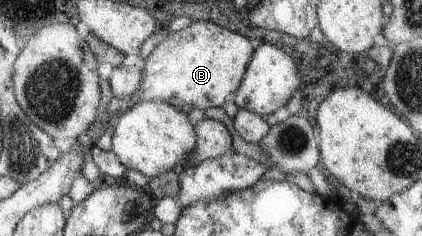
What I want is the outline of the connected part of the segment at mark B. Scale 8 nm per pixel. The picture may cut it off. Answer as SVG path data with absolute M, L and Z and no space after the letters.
M209 20L195 21L185 29L168 34L145 59L142 84L135 95L129 100L113 97L107 109L100 111L108 113L108 122L114 123L112 115L117 112L120 115L139 102L163 101L169 97L175 97L181 105L193 105L204 110L221 107L240 86L257 46L255 41Z

